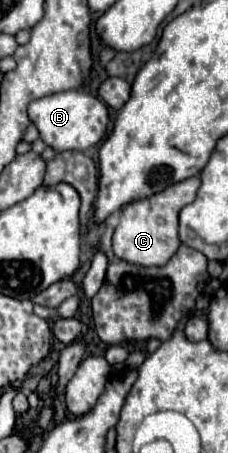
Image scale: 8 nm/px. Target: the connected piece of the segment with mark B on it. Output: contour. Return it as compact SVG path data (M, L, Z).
M82 90L58 92L30 102L28 118L38 128L40 138L46 142L46 146L50 146L56 152L86 150L90 146L96 146L104 138L110 122L106 104L100 98L90 96Z

